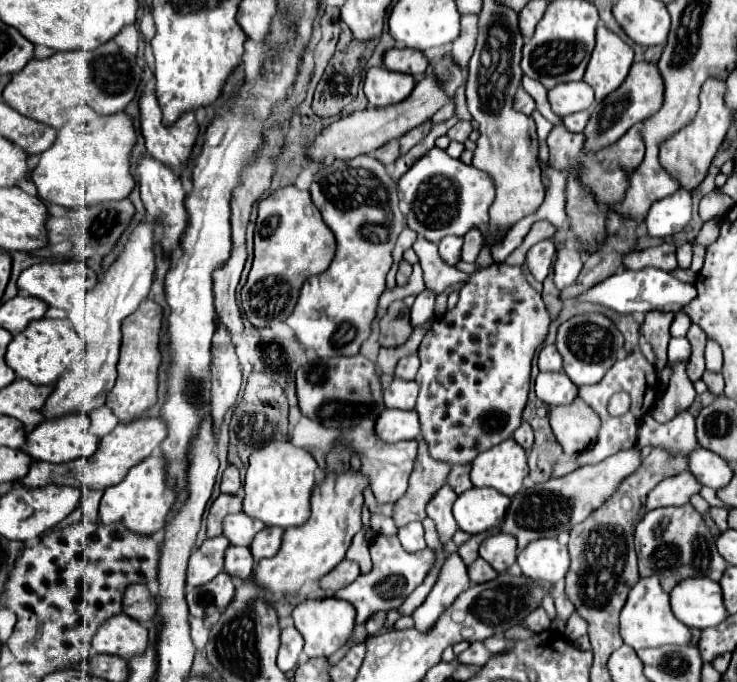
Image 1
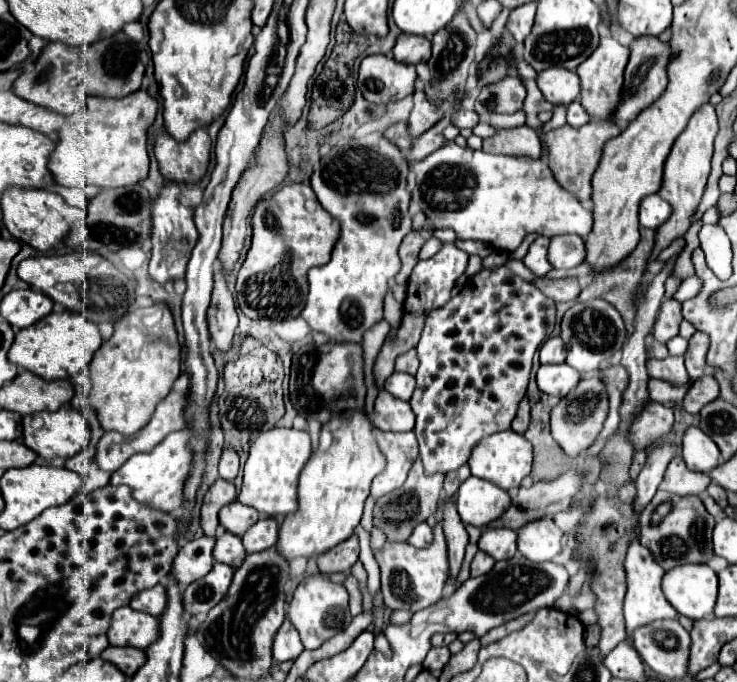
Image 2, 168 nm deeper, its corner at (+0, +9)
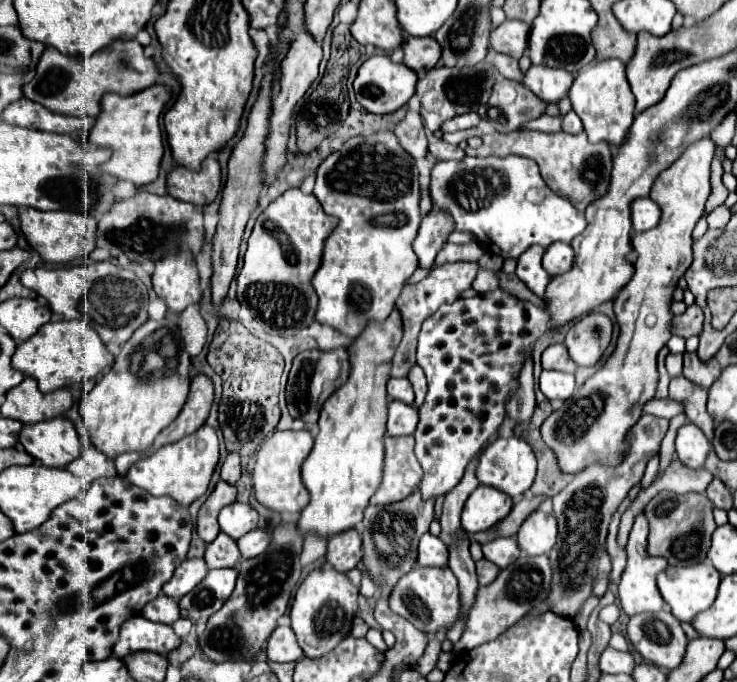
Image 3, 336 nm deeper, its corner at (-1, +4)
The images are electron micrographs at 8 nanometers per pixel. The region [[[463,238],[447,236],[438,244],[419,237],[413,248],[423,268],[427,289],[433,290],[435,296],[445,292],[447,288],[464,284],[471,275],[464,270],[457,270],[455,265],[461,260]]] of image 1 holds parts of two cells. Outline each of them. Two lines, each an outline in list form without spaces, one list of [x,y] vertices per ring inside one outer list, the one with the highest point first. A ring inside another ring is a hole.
[[[447,236],[441,239],[438,243],[439,255],[443,262],[450,267],[455,267],[461,260],[461,247],[463,245],[463,238],[455,236]]]
[[[419,237],[413,248],[423,268],[424,281],[427,289],[433,290],[435,296],[445,292],[447,288],[464,284],[471,275],[464,270],[457,270],[443,262],[439,255],[438,244]]]

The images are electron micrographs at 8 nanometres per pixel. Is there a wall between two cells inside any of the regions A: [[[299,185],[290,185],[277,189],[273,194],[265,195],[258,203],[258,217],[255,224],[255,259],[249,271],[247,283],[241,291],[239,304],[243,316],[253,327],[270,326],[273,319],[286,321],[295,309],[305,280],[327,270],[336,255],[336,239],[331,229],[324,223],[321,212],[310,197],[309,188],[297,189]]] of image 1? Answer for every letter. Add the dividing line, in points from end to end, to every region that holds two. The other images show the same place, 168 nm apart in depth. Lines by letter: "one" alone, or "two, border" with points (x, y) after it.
A: one

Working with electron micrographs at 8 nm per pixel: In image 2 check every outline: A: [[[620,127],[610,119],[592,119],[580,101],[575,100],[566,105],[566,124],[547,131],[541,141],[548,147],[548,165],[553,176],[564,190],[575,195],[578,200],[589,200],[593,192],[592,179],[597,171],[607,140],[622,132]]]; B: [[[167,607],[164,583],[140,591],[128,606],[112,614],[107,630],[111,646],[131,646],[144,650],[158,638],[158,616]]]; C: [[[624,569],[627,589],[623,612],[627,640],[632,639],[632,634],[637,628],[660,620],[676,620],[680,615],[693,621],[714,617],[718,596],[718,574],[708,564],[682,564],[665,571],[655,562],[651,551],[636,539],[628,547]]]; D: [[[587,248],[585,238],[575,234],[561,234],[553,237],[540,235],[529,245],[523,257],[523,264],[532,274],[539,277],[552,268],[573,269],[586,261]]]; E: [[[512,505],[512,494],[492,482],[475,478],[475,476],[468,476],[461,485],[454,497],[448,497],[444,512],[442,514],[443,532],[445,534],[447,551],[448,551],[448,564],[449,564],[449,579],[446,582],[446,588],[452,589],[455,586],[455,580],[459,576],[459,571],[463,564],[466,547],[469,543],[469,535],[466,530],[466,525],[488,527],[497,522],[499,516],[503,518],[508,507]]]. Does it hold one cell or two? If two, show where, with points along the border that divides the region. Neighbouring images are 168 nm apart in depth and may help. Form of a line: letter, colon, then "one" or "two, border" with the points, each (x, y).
A: two, border (591, 119), (578, 127), (566, 123)
B: two, border (128, 606), (143, 611), (157, 617)
C: two, border (666, 571), (662, 575), (661, 580), (662, 593), (680, 614)
D: two, border (550, 237), (547, 258), (552, 267)
E: two, border (454, 496), (453, 502), (456, 512), (465, 525)

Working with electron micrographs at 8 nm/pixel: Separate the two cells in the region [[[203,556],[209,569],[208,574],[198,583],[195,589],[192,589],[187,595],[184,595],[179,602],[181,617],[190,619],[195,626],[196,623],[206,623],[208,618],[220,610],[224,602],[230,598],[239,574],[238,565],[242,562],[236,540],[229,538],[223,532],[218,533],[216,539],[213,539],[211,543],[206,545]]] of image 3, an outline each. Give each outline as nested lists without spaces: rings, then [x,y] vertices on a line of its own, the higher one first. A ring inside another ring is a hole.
[[[223,532],[206,545],[203,555],[208,569],[238,568],[242,562],[236,540],[229,538]]]
[[[238,568],[209,569],[197,587],[180,599],[181,617],[190,619],[195,626],[196,623],[206,623],[230,598],[238,574]]]

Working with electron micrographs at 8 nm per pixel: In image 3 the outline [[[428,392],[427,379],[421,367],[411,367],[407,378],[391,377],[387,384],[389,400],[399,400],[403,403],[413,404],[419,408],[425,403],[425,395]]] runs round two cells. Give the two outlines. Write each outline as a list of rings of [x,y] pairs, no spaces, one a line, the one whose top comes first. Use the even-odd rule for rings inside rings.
[[[417,365],[411,367],[409,375],[407,375],[410,384],[412,384],[413,391],[415,393],[415,406],[419,408],[421,404],[425,403],[425,395],[428,392],[427,379],[425,373],[421,367]]]
[[[391,377],[387,384],[389,400],[399,400],[407,404],[415,404],[415,393],[408,378]]]

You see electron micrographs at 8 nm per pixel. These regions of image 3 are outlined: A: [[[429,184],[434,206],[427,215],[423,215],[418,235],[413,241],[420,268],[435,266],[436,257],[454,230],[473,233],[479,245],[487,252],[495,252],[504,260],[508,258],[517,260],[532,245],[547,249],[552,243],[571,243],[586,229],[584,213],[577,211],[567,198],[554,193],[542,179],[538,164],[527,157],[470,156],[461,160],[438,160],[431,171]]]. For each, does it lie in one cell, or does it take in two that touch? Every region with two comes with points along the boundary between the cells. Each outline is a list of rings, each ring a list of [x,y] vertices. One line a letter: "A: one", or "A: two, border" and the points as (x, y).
A: two, border (434, 206), (439, 209), (445, 209), (451, 215), (455, 229)

